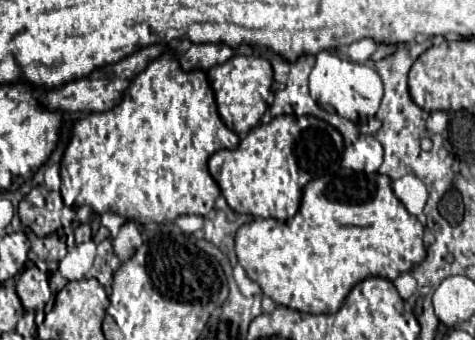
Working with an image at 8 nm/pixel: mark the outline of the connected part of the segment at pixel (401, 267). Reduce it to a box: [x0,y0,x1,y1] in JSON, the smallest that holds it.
[236,173,426,314]

